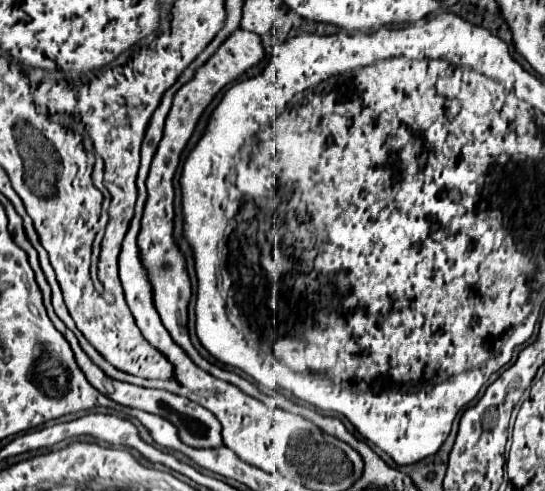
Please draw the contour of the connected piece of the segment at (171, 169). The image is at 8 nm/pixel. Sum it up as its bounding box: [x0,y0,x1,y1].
[137,29,269,405]

